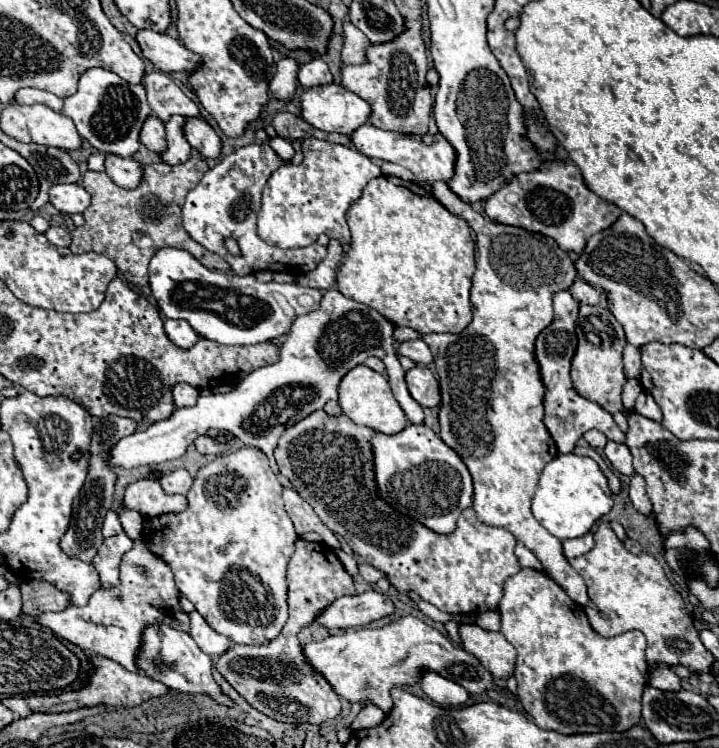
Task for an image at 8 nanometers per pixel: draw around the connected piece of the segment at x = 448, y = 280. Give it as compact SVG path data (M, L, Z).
M379 176L365 186L361 198L349 208L347 222L351 228L351 248L337 270L339 292L375 308L395 326L411 326L423 334L459 334L471 322L469 288L475 272L475 242L471 240L471 228L465 220L451 214L431 192L415 182Z

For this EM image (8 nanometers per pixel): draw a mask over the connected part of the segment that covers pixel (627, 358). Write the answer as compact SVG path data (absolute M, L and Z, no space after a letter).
M631 344L625 346L623 362L625 362L627 378L639 378L639 374L641 374L641 356L639 356L639 350L635 346L631 346Z

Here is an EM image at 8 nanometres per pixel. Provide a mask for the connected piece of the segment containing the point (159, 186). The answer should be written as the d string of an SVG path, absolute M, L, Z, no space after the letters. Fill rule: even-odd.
M189 158L185 164L169 166L165 162L155 162L145 168L143 182L135 190L125 190L119 188L117 184L111 182L111 178L106 172L85 172L83 174L83 188L91 194L91 204L83 212L85 224L81 228L75 228L71 232L73 244L71 252L73 254L83 254L83 252L99 252L105 254L107 258L117 260L119 258L119 272L127 278L127 282L135 286L145 286L147 284L147 266L153 254L161 248L183 248L191 256L195 256L203 266L215 268L215 270L227 270L227 262L221 256L215 256L207 252L201 244L195 244L183 224L181 224L181 206L189 190L193 190L201 176L207 172L207 164L201 158ZM135 232L147 232L153 240L149 248L139 248L133 242Z

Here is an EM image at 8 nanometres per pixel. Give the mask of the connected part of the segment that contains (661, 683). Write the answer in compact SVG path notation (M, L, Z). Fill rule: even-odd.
M657 666L657 668L651 668L649 686L659 688L659 690L677 692L677 690L681 690L681 678L669 666Z

